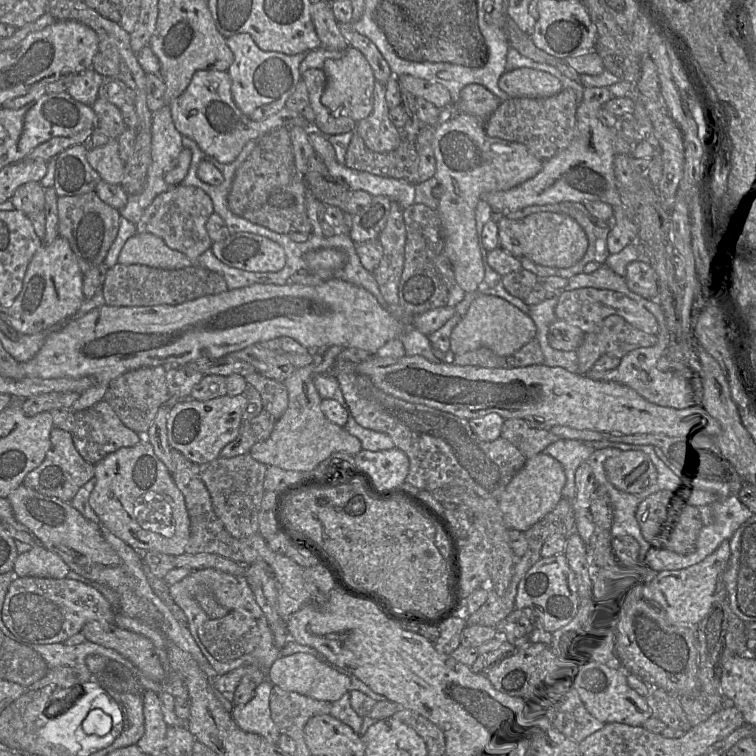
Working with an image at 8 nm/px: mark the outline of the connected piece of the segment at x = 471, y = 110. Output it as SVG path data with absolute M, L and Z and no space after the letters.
M473 83L461 90L458 101L450 110L454 114L472 115L486 122L500 104L500 99L486 87Z

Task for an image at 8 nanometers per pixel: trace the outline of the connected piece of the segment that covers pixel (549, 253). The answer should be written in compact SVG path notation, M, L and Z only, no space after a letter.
M553 212L533 213L519 220L502 217L497 223L499 246L515 257L526 257L542 266L564 269L578 263L588 248L582 227L570 216Z

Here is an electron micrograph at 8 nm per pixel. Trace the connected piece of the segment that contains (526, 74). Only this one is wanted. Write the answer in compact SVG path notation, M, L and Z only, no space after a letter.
M526 67L504 72L498 86L510 98L546 98L563 89L559 79L548 72Z

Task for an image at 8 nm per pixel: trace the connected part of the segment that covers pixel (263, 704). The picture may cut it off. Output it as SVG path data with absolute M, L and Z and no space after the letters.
M269 680L263 681L248 703L234 705L232 716L243 731L256 733L277 745L281 733L271 717L270 699L273 686Z

